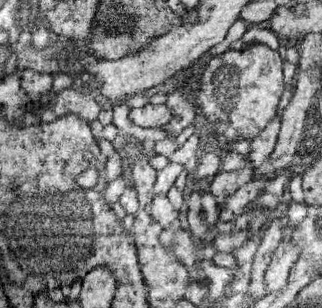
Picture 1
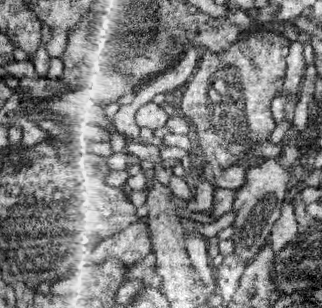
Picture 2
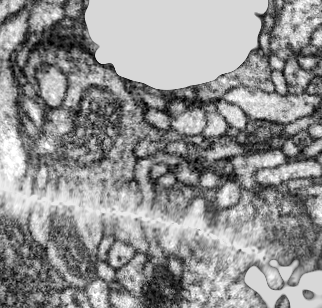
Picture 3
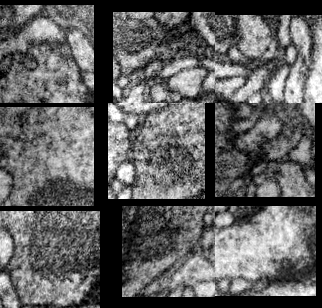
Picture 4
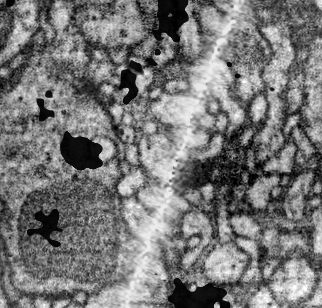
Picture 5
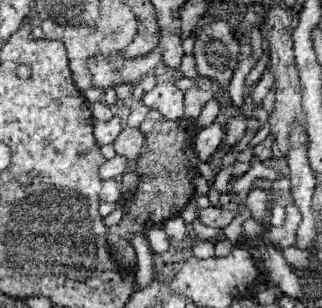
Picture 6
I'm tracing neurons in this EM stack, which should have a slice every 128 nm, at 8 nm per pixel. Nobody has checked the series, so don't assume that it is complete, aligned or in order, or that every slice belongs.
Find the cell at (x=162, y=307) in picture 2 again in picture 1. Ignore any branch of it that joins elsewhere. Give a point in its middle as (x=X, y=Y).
(x=50, y=232)

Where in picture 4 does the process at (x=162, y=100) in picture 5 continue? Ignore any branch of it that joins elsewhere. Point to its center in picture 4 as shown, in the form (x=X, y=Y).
(x=188, y=82)

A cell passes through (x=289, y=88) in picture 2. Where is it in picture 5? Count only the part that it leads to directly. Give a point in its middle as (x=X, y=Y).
(x=284, y=163)

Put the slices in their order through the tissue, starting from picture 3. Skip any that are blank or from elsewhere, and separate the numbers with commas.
3, 2, 1, 5, 6, 4

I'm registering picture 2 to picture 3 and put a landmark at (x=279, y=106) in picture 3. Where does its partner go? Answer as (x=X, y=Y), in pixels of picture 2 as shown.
(x=46, y=111)

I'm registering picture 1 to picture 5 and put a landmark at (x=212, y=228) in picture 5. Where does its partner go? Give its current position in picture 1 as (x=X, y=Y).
(x=186, y=247)

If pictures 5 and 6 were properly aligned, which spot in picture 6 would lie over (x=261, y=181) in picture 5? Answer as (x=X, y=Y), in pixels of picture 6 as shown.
(x=230, y=200)

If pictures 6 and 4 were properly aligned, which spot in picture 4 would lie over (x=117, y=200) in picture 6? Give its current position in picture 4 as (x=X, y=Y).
(x=136, y=173)

